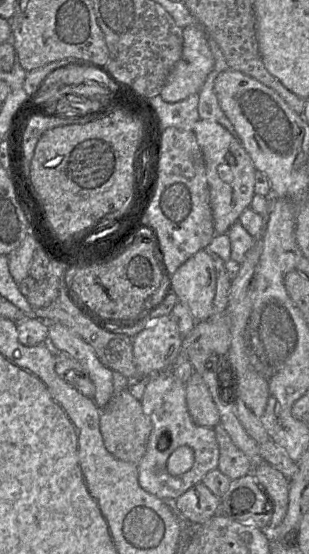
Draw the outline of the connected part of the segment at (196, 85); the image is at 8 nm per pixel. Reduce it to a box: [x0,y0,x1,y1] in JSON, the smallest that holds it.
[159,26,214,103]

